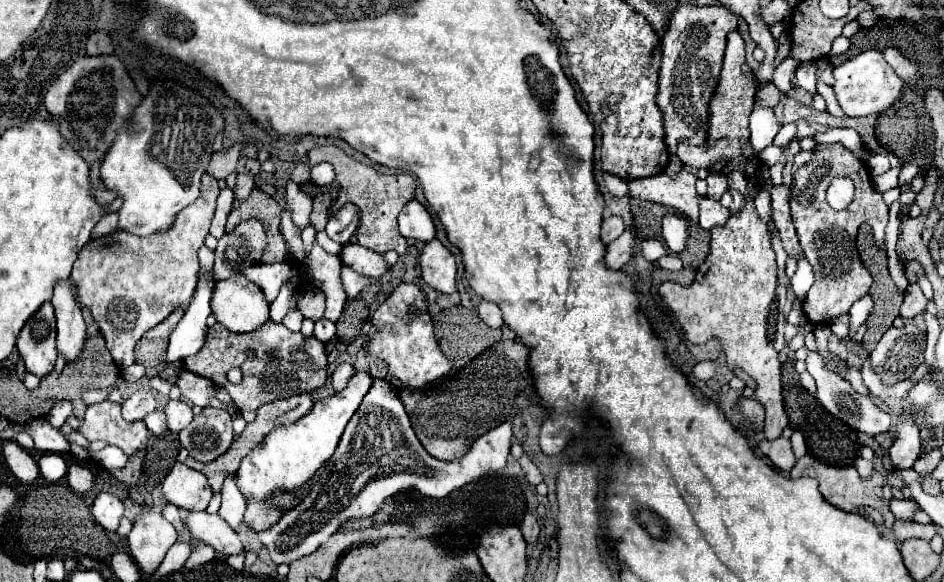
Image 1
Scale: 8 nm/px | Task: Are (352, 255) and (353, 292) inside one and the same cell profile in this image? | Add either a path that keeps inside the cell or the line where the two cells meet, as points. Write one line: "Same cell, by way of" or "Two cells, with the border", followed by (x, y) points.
Two cells, with the border (343, 265), (349, 266), (350, 268), (352, 268), (352, 270), (355, 270), (358, 274), (361, 274), (362, 276), (375, 278), (379, 281)

